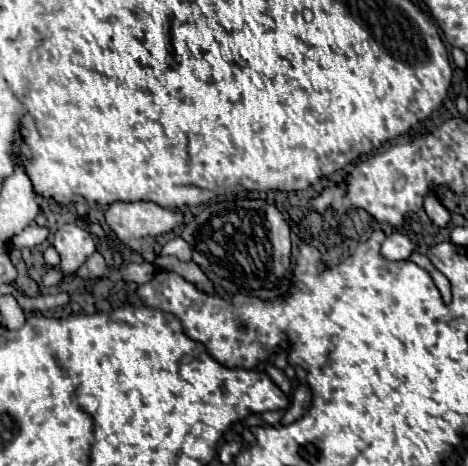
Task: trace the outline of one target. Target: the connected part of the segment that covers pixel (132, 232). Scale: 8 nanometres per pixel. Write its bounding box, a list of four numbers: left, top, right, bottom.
[105,202,183,262]

